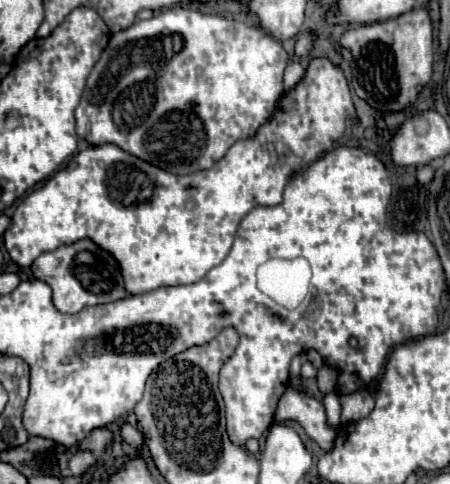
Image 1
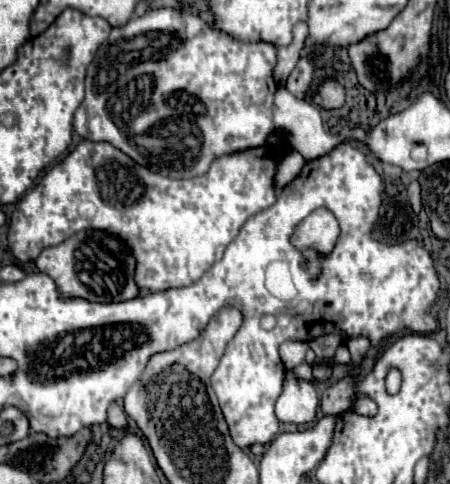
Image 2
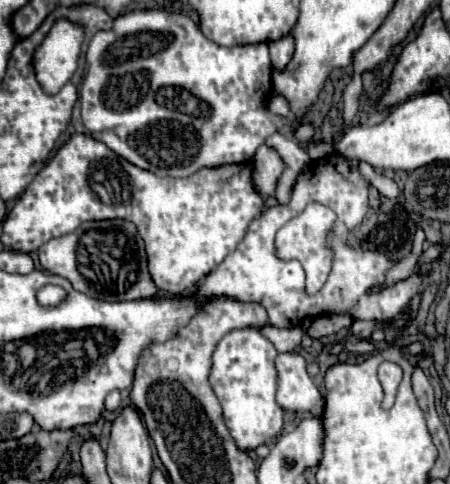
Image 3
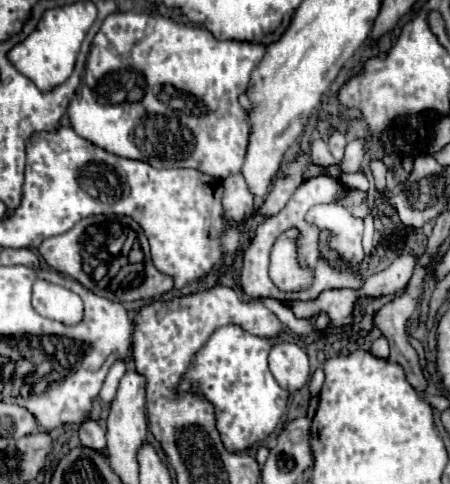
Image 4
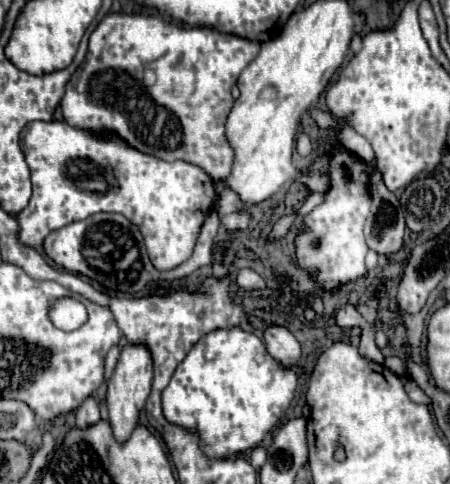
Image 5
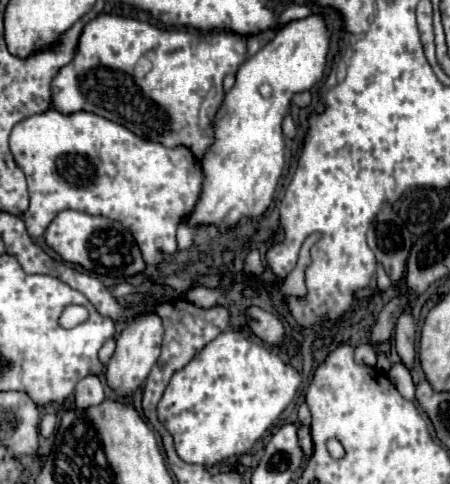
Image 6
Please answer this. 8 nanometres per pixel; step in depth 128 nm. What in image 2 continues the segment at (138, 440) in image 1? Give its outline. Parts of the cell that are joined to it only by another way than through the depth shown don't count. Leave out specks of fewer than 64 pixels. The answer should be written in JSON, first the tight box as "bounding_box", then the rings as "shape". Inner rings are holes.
{"bounding_box":[108,402,128,430],"shape":[[[112,402],[108,406],[108,424],[112,424],[118,430],[126,430],[128,422],[126,422],[126,412],[118,402]]]}

